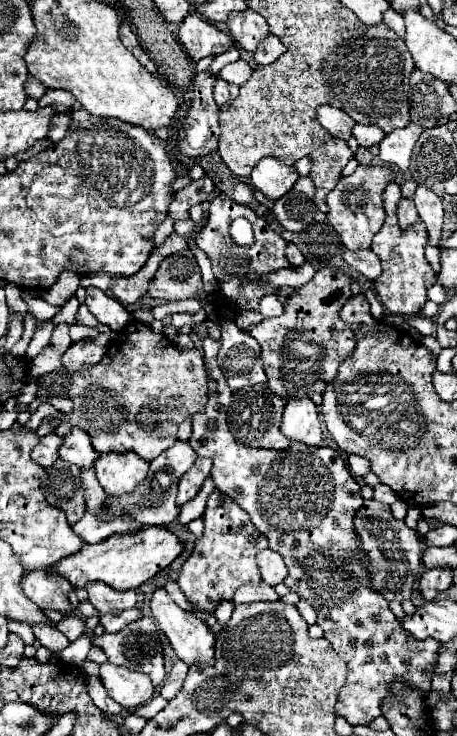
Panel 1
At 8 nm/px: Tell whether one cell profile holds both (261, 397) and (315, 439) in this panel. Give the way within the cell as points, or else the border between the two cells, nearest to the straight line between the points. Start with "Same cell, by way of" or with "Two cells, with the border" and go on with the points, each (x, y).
Two cells, with the border (286, 402), (282, 414), (280, 430), (281, 433), (287, 439), (289, 439), (290, 442)

